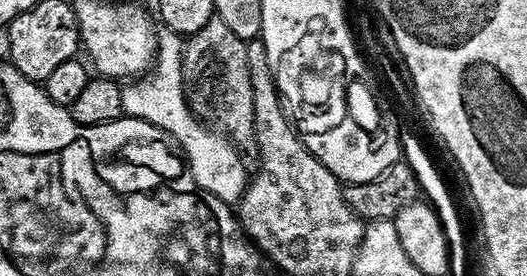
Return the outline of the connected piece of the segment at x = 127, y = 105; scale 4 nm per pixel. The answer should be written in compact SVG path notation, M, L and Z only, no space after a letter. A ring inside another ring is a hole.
M162 29L157 34L157 53L151 69L144 76L130 81L121 91L125 114L142 123L157 127L162 135L170 134L181 145L180 153L183 158L185 153L184 161L187 163L187 170L193 181L202 190L219 196L219 200L230 204L238 203L247 185L247 170L245 174L244 166L246 163L237 147L224 134L210 128L189 109L181 75L182 49L182 35L166 29Z

